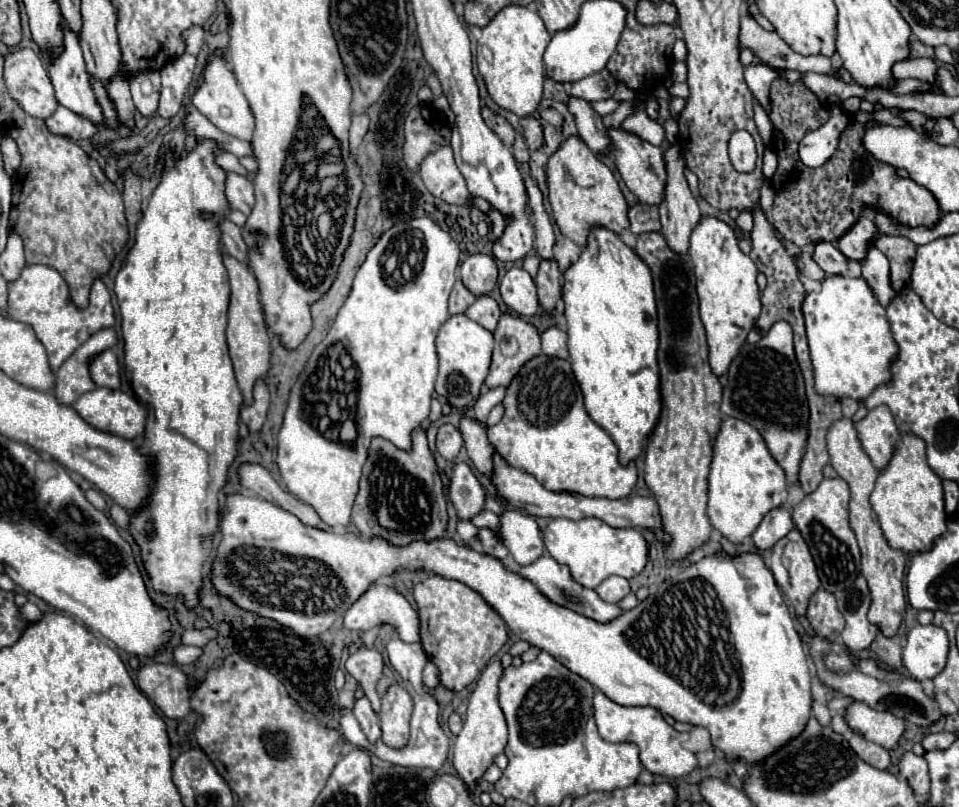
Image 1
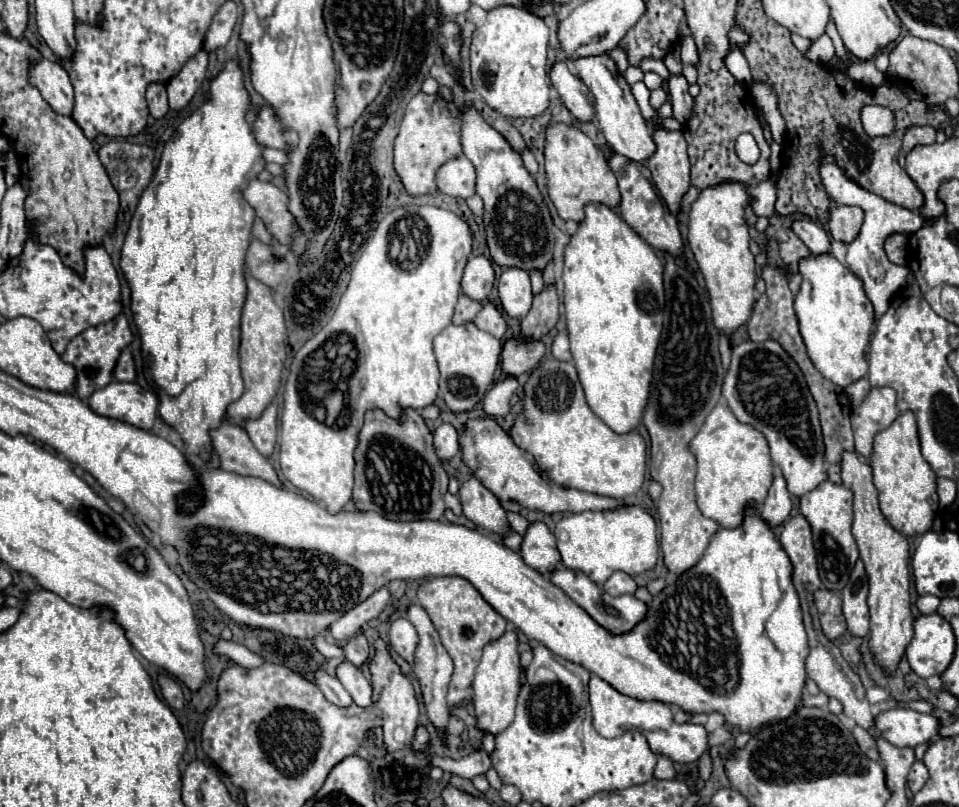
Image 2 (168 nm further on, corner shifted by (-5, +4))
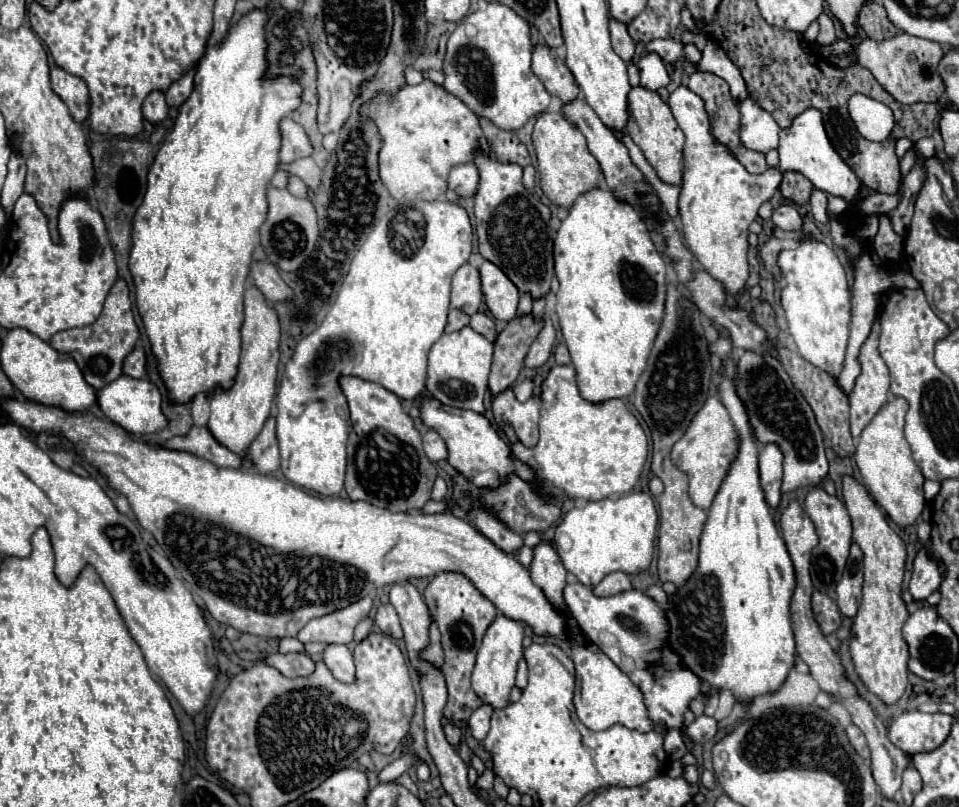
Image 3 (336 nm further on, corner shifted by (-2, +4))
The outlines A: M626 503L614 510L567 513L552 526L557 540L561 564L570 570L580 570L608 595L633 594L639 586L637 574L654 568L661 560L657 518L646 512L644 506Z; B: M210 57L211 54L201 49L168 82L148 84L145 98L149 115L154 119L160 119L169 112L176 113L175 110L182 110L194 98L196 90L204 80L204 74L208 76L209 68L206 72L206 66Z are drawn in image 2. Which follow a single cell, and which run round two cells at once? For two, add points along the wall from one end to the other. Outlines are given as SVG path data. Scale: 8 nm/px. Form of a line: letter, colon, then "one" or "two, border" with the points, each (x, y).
A: two, border (635, 578), (625, 571), (616, 570), (602, 584), (603, 586)
B: two, border (165, 83), (168, 109), (170, 111)

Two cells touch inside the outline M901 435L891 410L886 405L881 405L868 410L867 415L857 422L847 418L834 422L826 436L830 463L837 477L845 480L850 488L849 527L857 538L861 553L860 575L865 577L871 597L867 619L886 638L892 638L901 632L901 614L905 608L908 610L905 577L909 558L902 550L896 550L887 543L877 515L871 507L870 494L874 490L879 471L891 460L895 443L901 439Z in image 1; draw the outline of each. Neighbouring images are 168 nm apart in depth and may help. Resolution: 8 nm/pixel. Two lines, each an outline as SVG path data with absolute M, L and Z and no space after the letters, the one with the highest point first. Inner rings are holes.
M886 405L876 406L867 411L863 419L854 422L857 438L861 448L869 458L875 469L881 471L891 460L895 443L901 439L902 433Z
M843 418L834 422L834 424L829 427L829 431L826 436L826 443L830 463L832 464L833 469L835 469L837 477L845 480L850 488L850 501L848 507L849 527L853 530L855 537L857 538L857 543L861 553L860 575L865 577L871 597L871 604L869 611L867 612L867 619L871 622L871 624L877 626L879 633L883 634L886 638L892 638L898 632L901 632L902 629L899 629L899 624L901 624L901 614L903 614L903 610L905 610L905 608L908 610L905 577L907 565L909 565L909 558L902 550L896 550L892 546L889 546L883 531L881 531L877 515L875 515L873 507L871 507L870 494L871 491L874 490L877 476L879 476L879 471L875 469L875 466L871 463L871 459L867 456L867 454L865 454L863 448L861 448L861 442L859 442L859 439L857 438L857 430L855 428L854 421L852 421L852 419Z

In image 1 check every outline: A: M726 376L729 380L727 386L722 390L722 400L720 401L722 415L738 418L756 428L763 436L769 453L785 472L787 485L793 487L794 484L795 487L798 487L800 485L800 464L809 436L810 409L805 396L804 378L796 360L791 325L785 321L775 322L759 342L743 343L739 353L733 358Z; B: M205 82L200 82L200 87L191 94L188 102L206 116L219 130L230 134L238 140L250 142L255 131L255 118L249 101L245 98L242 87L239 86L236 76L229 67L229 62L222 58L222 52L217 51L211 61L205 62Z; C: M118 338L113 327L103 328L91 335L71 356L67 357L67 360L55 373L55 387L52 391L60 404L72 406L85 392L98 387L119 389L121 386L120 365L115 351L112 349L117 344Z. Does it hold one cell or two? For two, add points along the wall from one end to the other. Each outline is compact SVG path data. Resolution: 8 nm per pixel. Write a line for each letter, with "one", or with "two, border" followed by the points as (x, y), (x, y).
A: one
B: one
C: two, border (111, 349), (108, 348), (101, 351), (88, 365), (90, 377), (97, 387)

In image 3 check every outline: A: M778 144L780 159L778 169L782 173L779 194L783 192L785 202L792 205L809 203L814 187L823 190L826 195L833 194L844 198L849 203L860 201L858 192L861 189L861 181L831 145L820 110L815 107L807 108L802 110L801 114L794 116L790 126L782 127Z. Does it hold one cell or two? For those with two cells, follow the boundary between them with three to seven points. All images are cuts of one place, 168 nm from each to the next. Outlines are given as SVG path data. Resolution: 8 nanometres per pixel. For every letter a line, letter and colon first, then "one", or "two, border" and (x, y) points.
A: two, border (782, 173), (792, 170), (799, 171), (813, 187)

